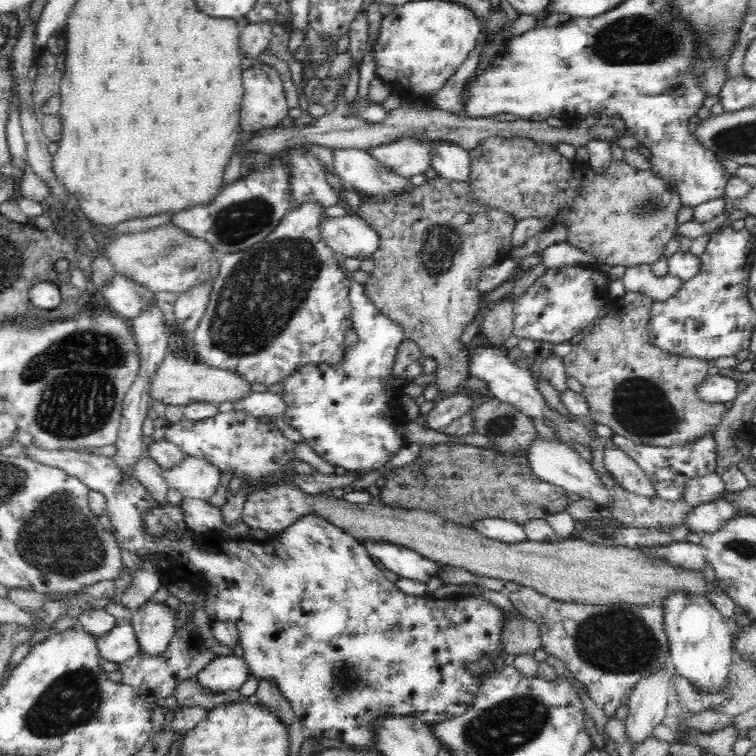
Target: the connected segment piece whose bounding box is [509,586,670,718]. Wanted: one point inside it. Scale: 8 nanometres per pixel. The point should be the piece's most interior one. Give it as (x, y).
(608, 647)

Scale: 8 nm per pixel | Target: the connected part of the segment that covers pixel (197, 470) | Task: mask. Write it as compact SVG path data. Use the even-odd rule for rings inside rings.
M184 453L177 463L160 471L166 486L178 490L183 499L210 498L219 485L220 475L220 467L190 453Z

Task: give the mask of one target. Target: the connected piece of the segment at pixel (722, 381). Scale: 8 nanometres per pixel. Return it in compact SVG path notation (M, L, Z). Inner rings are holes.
M706 375L704 380L695 386L694 393L704 402L719 403L722 406L738 396L737 383L730 375Z

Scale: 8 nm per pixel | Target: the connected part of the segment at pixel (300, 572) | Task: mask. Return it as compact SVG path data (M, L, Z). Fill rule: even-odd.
M30 443L29 445L24 444L22 445L22 452L26 454L26 458L29 458L30 460L45 464L45 465L50 465L50 466L55 466L55 467L60 467L60 469L66 471L69 475L72 477L79 478L80 481L82 481L84 484L88 485L88 488L90 490L95 490L100 492L104 497L105 500L107 501L107 510L106 510L106 517L108 517L108 525L110 525L110 528L112 528L112 539L116 538L116 543L120 545L130 556L132 556L132 559L134 559L134 562L138 562L138 566L140 566L140 569L148 569L151 570L152 573L156 573L156 575L160 576L162 579L162 582L174 582L177 578L182 578L186 580L189 584L192 584L195 588L195 593L197 593L197 598L204 598L204 600L199 603L199 599L196 599L197 604L201 604L202 608L204 608L204 612L208 614L208 618L210 618L211 622L213 623L214 621L230 621L234 622L237 626L237 630L239 631L239 643L242 645L242 648L244 649L244 660L246 661L246 664L248 665L249 672L250 674L254 675L258 680L266 678L266 679L274 679L276 683L278 683L278 689L282 691L282 695L288 699L288 702L290 702L292 710L294 711L295 718L298 719L298 721L304 723L304 730L306 732L306 735L312 735L314 737L324 737L324 738L333 738L333 739L338 739L345 746L347 745L352 745L352 746L369 746L371 749L371 726L369 724L371 723L372 719L376 718L376 714L380 713L392 713L392 714L408 714L415 716L416 718L419 718L422 722L427 723L428 725L435 723L435 722L440 722L443 721L444 719L449 719L452 717L457 717L460 716L461 714L464 714L467 710L470 710L472 708L472 704L475 700L476 693L478 692L479 688L479 675L475 676L473 675L468 669L466 669L466 664L469 664L470 662L476 662L476 663L481 663L481 662L489 662L488 661L488 656L493 656L494 659L496 660L497 658L502 658L502 657L507 657L506 654L504 654L504 648L502 648L502 627L503 627L503 614L504 611L500 607L498 607L495 604L492 604L488 601L486 601L483 597L478 597L475 595L468 595L468 596L459 596L459 597L443 597L443 598L436 598L436 597L431 597L431 596L424 596L424 597L415 597L415 596L410 596L408 594L404 594L404 592L400 591L398 586L396 586L396 583L388 581L382 573L382 570L380 568L376 568L374 565L374 562L372 562L370 553L368 553L368 549L363 546L363 544L358 541L357 539L352 538L352 536L345 534L344 531L339 530L336 526L333 526L332 524L322 521L322 518L316 517L312 514L308 514L306 516L302 516L299 519L296 520L292 524L292 526L288 526L284 528L280 532L280 534L272 536L269 540L267 541L257 541L252 538L245 538L245 539L236 539L236 538L224 538L224 534L220 534L220 532L217 532L215 530L213 531L204 531L204 532L198 532L198 531L192 531L189 529L184 529L184 530L176 530L176 532L166 532L166 534L162 534L162 536L157 536L156 534L149 534L149 531L147 530L146 524L144 524L144 516L148 512L153 512L154 510L159 510L161 508L161 504L157 502L156 499L152 497L152 494L150 494L150 491L148 489L144 488L142 486L141 482L138 482L138 477L137 475L130 475L130 473L124 471L122 469L122 465L116 461L113 457L108 457L105 455L93 453L93 452L88 452L84 453L84 451L76 450L76 449L62 449L62 450L52 450L52 449L44 449L42 447L38 447L34 445L34 443ZM158 562L162 564L166 564L166 566L169 567L168 570L162 570L162 566L158 566Z

